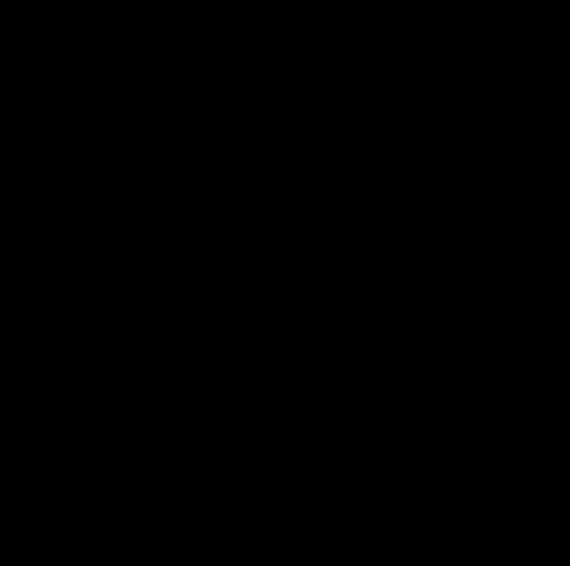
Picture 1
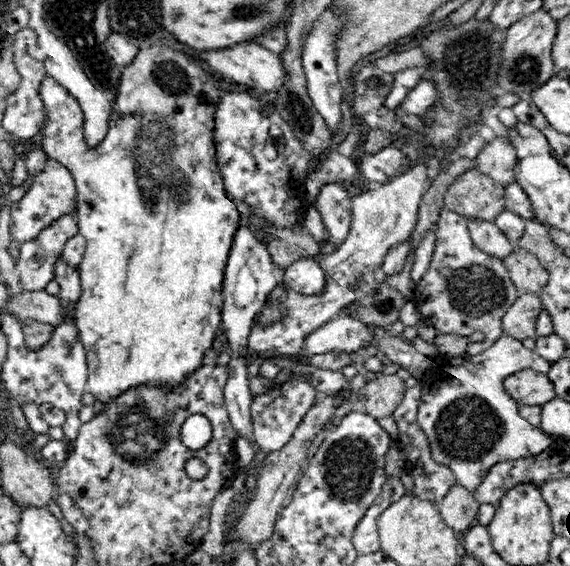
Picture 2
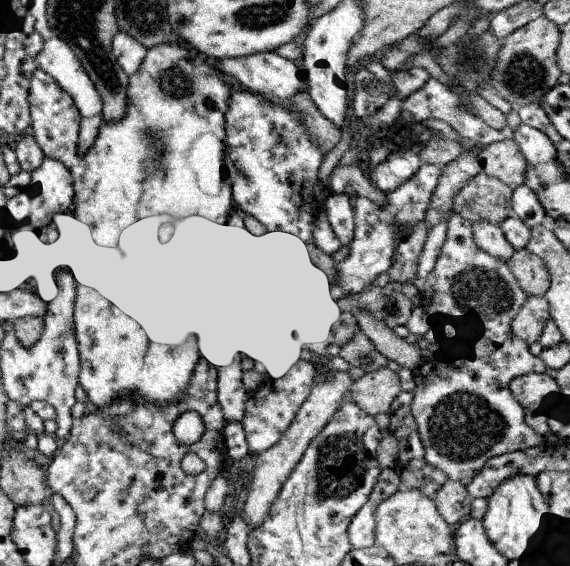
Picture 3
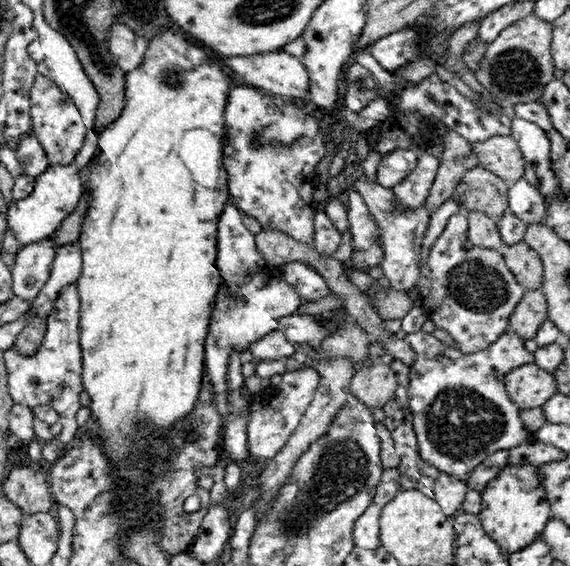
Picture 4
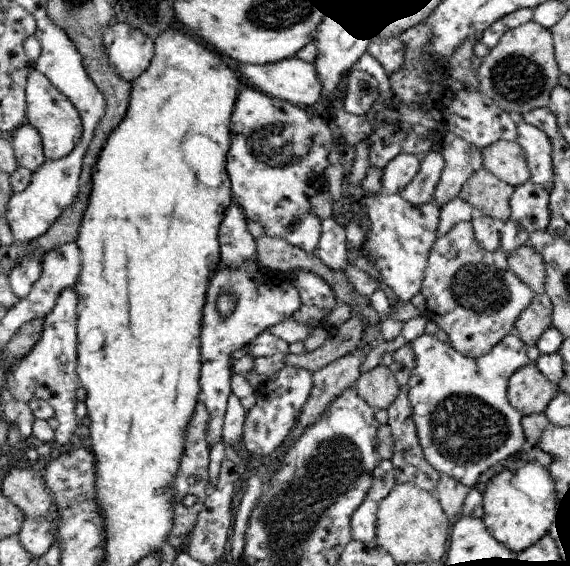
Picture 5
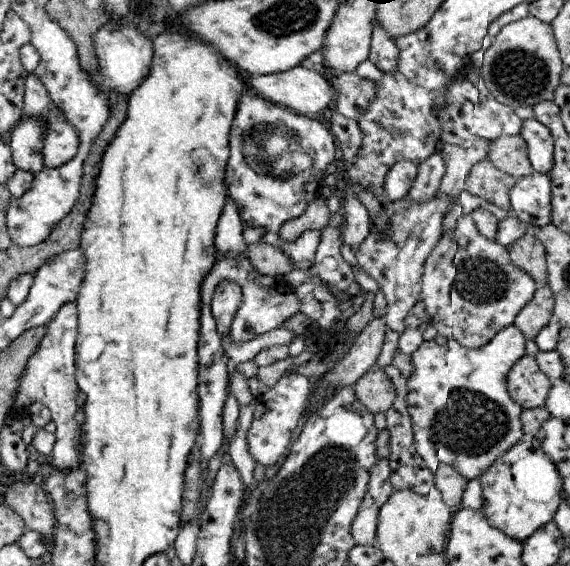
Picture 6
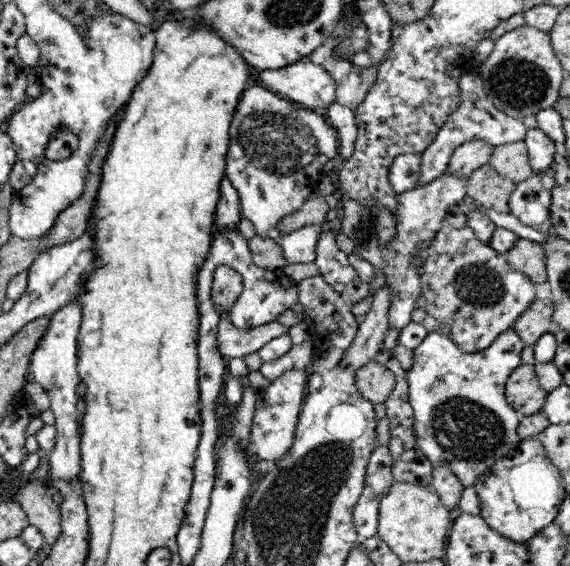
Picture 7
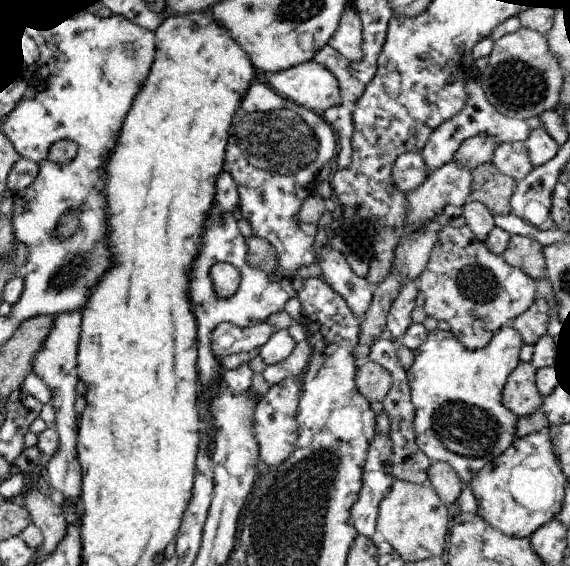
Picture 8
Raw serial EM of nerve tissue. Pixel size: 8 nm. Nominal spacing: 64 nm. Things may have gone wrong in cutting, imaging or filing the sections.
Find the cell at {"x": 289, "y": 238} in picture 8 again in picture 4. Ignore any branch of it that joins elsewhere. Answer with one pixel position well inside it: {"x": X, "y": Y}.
{"x": 271, "y": 146}

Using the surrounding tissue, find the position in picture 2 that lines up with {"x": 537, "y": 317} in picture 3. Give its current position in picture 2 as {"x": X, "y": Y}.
{"x": 531, "y": 312}

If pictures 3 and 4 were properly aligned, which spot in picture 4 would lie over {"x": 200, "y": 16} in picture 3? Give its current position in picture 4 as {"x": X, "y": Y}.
{"x": 196, "y": 11}

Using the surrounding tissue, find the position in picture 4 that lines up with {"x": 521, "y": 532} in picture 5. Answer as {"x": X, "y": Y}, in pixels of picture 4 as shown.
{"x": 517, "y": 527}

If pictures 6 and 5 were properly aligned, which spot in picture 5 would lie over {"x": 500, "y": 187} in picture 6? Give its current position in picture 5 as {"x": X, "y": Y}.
{"x": 499, "y": 194}

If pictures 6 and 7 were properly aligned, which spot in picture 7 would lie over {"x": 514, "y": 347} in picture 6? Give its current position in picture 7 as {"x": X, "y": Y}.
{"x": 513, "y": 354}

